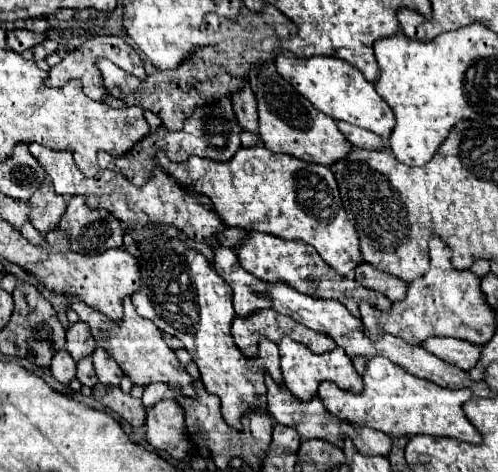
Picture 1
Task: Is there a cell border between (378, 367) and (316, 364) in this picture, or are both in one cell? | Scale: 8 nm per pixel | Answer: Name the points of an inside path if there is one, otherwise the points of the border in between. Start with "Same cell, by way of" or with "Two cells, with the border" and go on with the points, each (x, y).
Two cells, with the border (318, 396), (320, 385), (323, 382), (332, 382), (344, 391), (360, 394), (364, 388), (363, 377)

